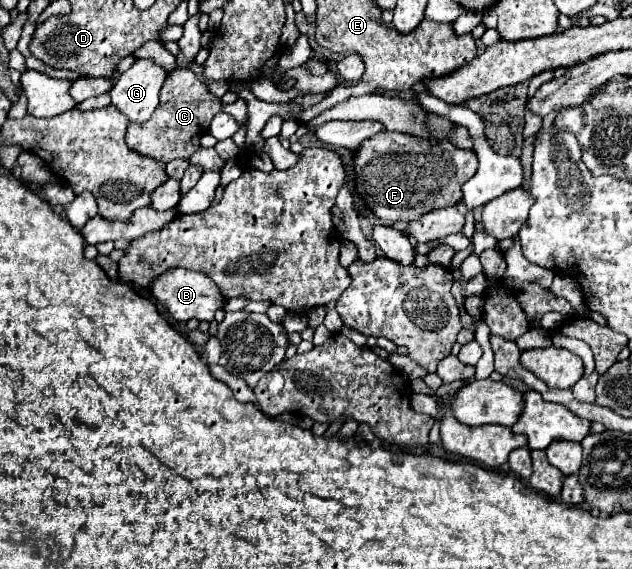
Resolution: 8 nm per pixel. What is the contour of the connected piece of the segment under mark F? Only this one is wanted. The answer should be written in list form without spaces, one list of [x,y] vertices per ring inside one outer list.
[[[376,133],[362,141],[352,159],[352,189],[382,221],[416,221],[434,209],[454,207],[462,201],[462,185],[476,173],[474,151],[454,147],[450,141],[430,141],[408,133]]]

